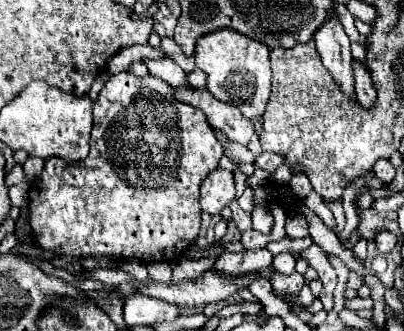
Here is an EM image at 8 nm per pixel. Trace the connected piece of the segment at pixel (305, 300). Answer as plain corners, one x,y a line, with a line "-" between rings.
305,285
299,292
291,293
291,300
288,301
299,303
304,307
307,307
312,304
314,299
315,296
313,295
311,289
308,285

